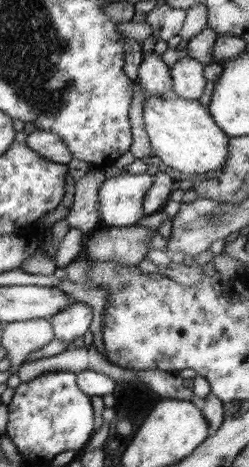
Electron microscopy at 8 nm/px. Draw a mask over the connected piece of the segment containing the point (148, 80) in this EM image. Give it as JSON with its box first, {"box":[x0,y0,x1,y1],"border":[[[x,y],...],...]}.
{"box":[136,51,172,96],"border":[[[154,51],[142,55],[136,80],[141,83],[146,93],[162,96],[172,94],[170,67],[162,60],[162,56],[157,55]]]}

